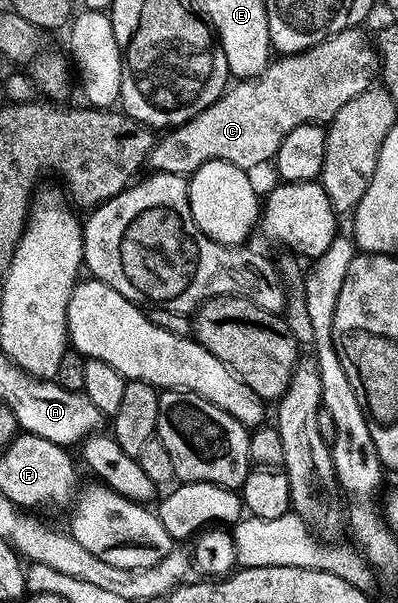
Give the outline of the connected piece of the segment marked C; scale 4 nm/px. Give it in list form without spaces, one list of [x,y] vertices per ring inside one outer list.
[[[358,28],[345,30],[310,50],[271,61],[259,78],[235,81],[203,114],[185,122],[183,126],[168,130],[151,151],[149,165],[154,165],[155,171],[167,176],[191,176],[208,161],[230,162],[247,172],[253,171],[253,166],[258,166],[261,162],[269,163],[278,153],[282,138],[292,132],[292,128],[302,126],[305,122],[329,123],[348,100],[375,85],[380,59],[371,39],[369,42],[360,31]]]

